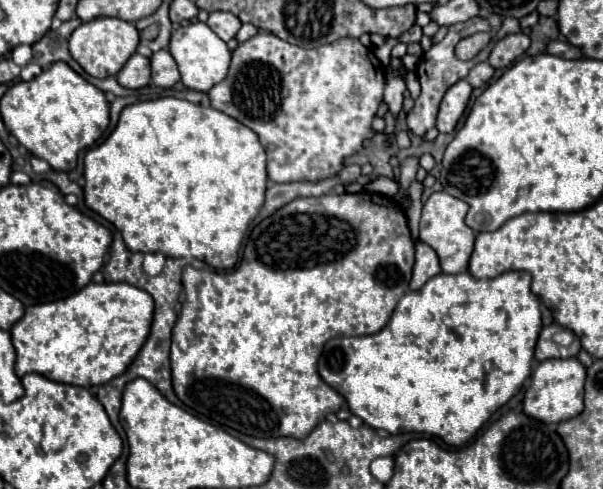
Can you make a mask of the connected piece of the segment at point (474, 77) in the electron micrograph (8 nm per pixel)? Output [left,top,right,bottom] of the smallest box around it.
[467,63,495,87]

